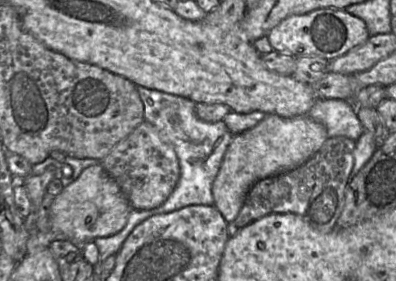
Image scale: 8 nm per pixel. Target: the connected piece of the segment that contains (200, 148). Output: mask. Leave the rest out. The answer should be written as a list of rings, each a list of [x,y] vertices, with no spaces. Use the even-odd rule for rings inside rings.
[[[140,85],[136,87],[144,105],[144,120],[152,124],[161,138],[173,147],[179,161],[180,177],[170,196],[160,206],[149,210],[132,208],[128,221],[121,231],[92,240],[99,250],[99,264],[109,256],[116,255],[131,231],[147,218],[173,212],[189,205],[213,205],[212,185],[233,137],[223,120],[206,122],[199,119],[195,112],[194,101]]]

